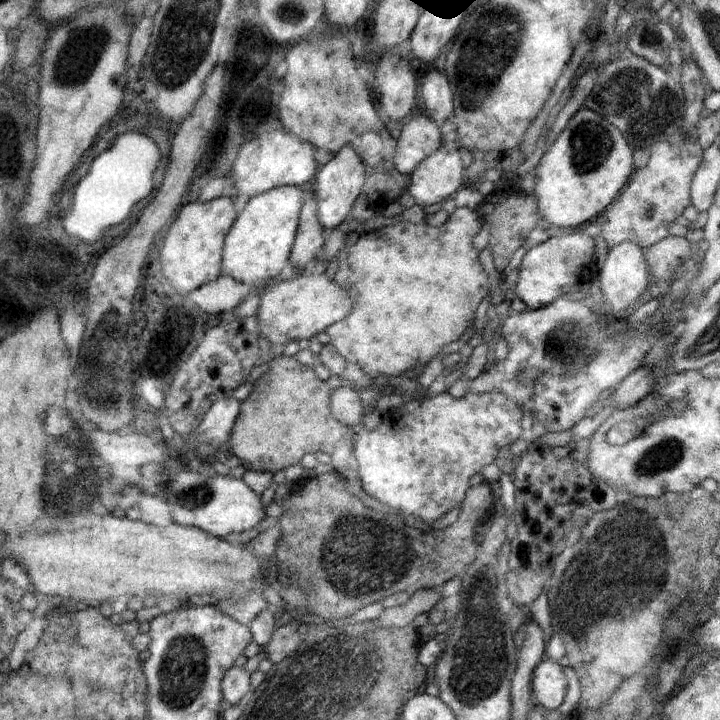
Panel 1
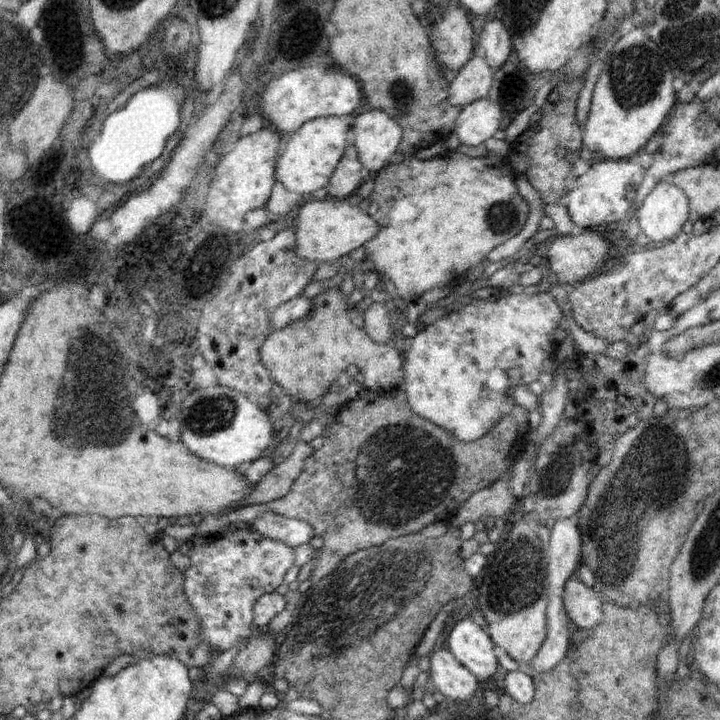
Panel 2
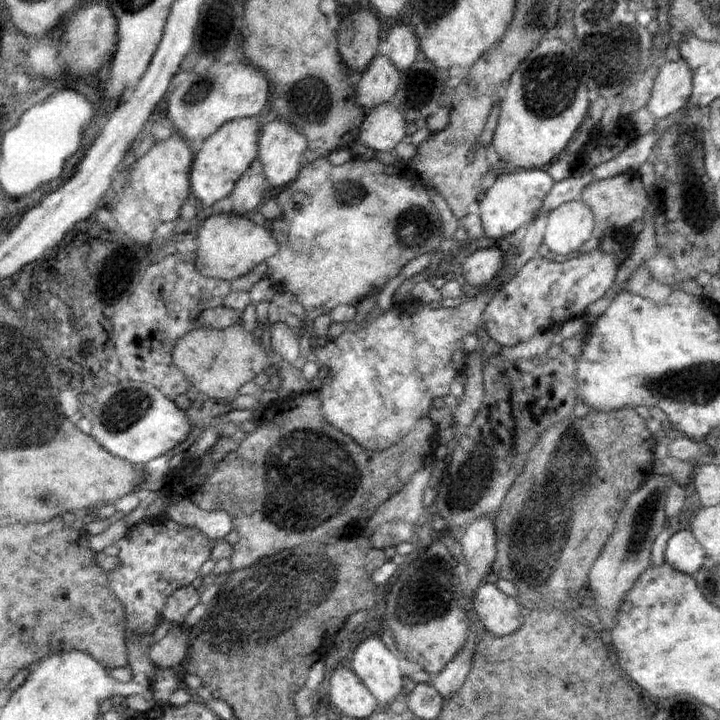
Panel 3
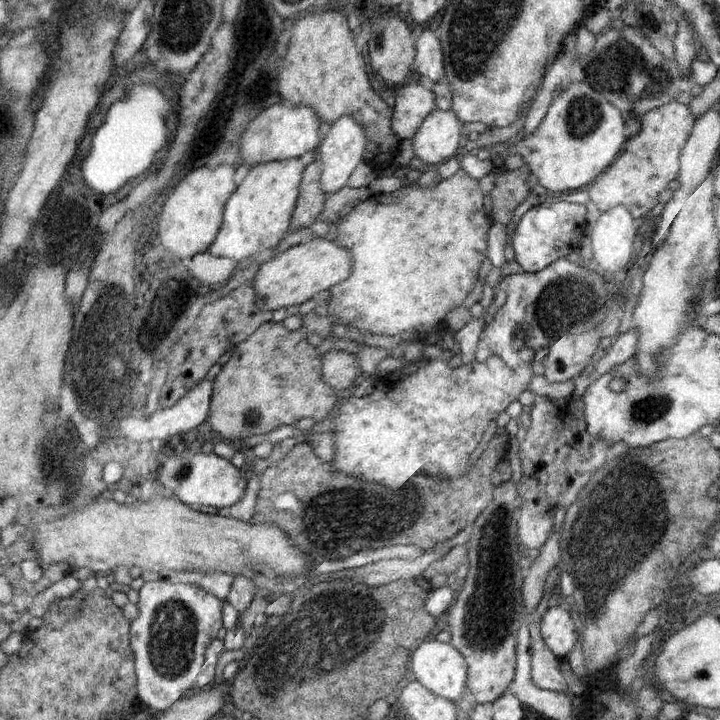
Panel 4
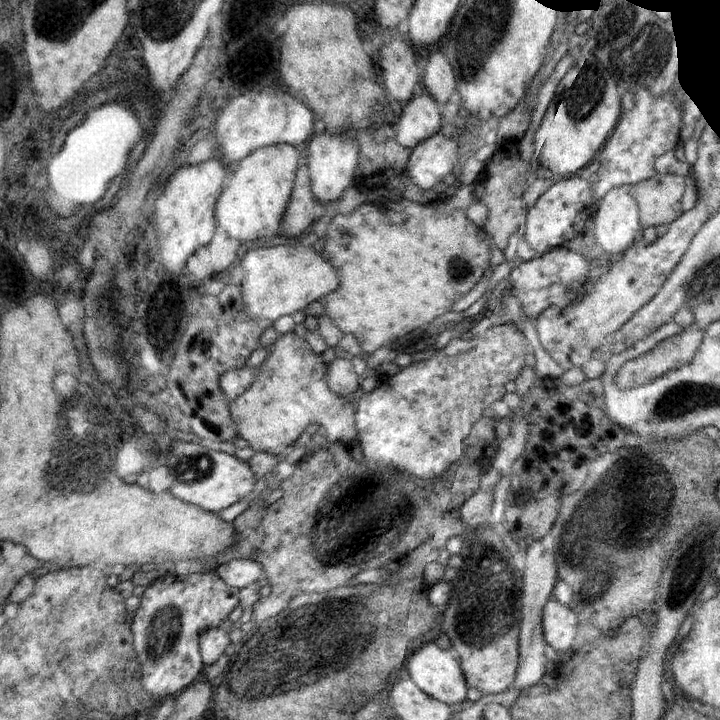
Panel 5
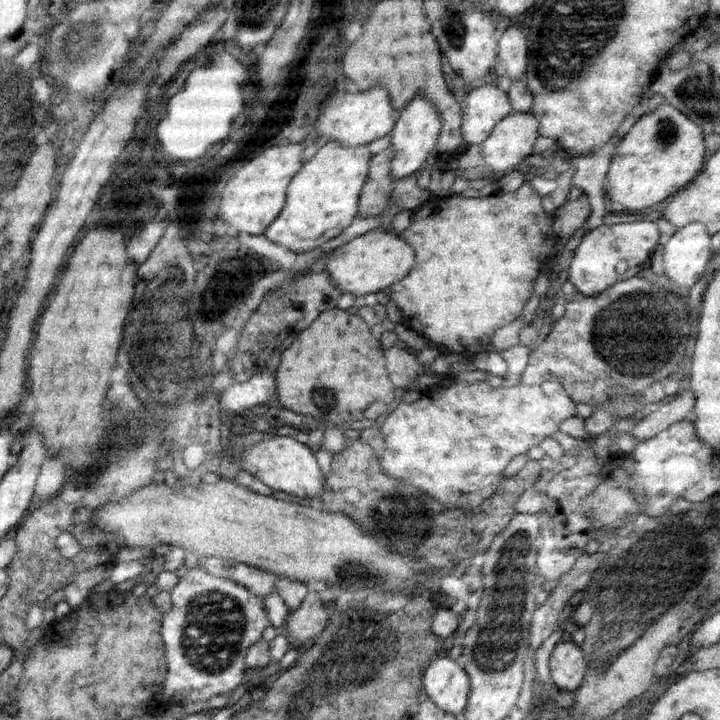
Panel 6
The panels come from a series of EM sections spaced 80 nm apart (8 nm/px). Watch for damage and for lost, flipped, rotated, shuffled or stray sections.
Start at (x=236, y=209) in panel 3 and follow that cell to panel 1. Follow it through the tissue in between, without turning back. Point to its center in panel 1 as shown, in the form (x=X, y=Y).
(x=311, y=235)

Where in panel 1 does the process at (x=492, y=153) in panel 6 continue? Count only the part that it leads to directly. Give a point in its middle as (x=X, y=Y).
(x=439, y=177)

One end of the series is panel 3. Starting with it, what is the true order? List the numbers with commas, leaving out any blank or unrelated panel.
3, 2, 5, 1, 4, 6

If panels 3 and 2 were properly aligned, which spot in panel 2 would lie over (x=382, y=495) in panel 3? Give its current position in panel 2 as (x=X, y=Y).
(x=474, y=483)

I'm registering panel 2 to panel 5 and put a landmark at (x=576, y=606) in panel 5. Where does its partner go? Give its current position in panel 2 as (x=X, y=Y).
(x=598, y=590)

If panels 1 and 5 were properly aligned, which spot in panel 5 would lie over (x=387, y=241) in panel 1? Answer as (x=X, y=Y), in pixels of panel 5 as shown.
(x=390, y=214)

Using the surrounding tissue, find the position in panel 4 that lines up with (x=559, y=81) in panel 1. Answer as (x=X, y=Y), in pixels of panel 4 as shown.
(x=550, y=52)

